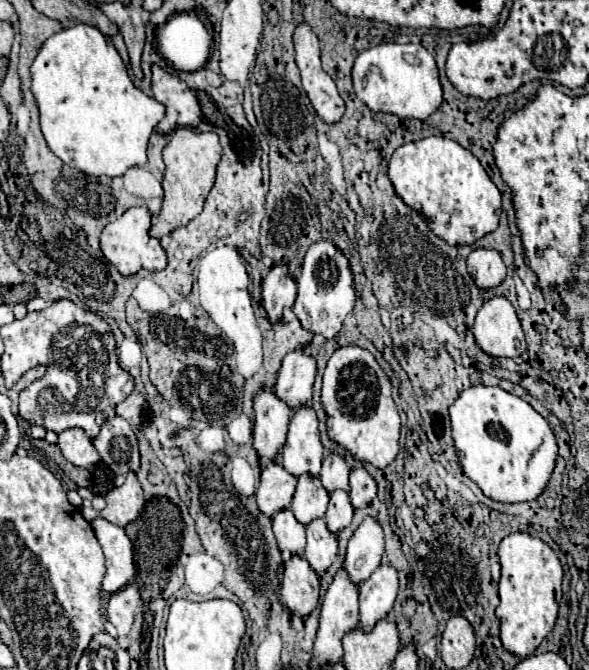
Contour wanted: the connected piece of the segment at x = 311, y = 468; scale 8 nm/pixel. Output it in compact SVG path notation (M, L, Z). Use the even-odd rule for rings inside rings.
M302 406L294 410L290 418L288 440L282 450L282 466L292 476L318 476L322 466L324 448L318 432L318 418L310 406Z

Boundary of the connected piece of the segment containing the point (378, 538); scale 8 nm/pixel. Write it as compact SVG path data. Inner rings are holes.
M366 518L352 534L344 558L344 570L348 578L360 586L382 564L384 534L376 518Z

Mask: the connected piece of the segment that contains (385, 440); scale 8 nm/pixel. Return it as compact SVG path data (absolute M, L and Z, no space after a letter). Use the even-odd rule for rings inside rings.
M358 346L338 348L324 370L322 408L326 412L328 438L364 464L384 470L398 454L400 416L392 400L392 386L376 358Z

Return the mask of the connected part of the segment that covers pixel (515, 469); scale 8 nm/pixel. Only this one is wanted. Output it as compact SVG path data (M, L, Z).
M472 386L450 406L454 448L466 476L498 502L528 502L542 494L558 446L548 422L522 398L494 386Z

